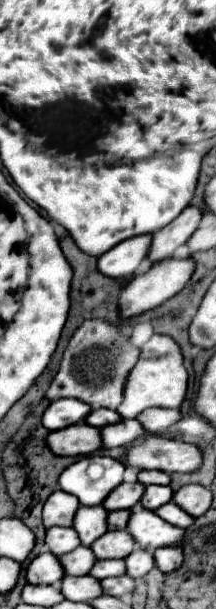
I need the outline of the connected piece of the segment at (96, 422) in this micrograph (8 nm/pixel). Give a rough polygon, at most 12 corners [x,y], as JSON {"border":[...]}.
{"border":[[95,409],[87,425],[107,427],[119,423],[117,411]]}

